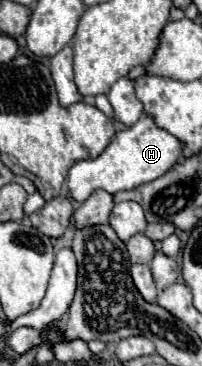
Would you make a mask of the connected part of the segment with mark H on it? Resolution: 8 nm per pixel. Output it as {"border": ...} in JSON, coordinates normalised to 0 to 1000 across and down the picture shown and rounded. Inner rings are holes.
{"border":[[[703,314],[673,342],[624,347],[574,363],[574,374],[545,385],[545,396],[475,429],[475,434],[406,434],[376,440],[337,467],[337,516],[347,533],[416,555],[475,516],[515,516],[545,533],[624,516],[673,516],[703,500],[762,495],[802,484],[832,462],[861,456],[901,429],[901,391],[842,369],[832,358],[762,342],[752,320]]]}

